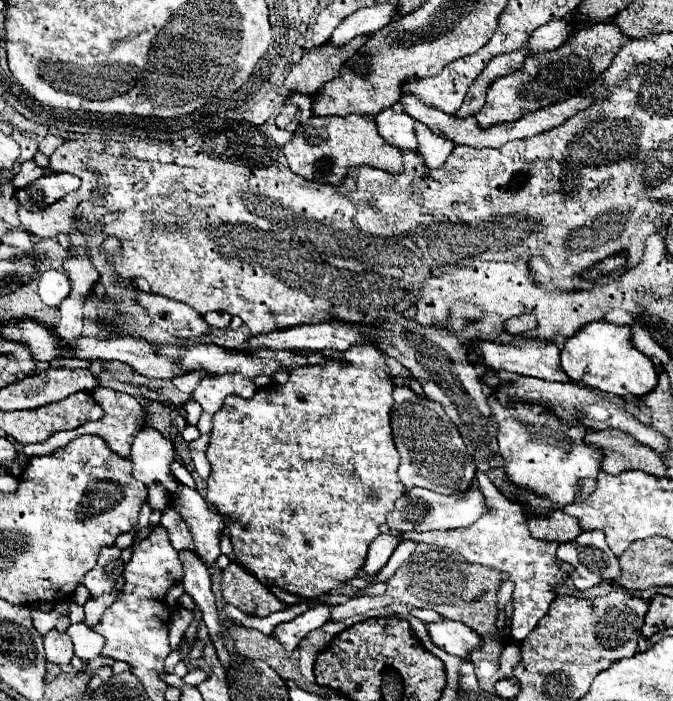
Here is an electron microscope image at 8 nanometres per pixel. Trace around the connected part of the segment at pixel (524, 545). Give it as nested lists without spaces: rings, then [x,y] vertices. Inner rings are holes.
[[[477,473],[479,489],[485,489],[485,499],[491,511],[483,515],[479,521],[465,529],[453,531],[431,531],[431,533],[405,533],[405,539],[433,543],[437,547],[447,547],[459,553],[467,563],[487,565],[501,573],[507,573],[515,583],[513,591],[513,621],[511,621],[511,637],[515,641],[523,641],[539,623],[539,619],[547,613],[549,603],[557,597],[557,585],[565,583],[571,577],[573,567],[569,563],[559,563],[555,551],[559,543],[555,541],[537,541],[527,531],[527,519],[523,515],[523,507],[511,499],[507,499],[483,473]]]

